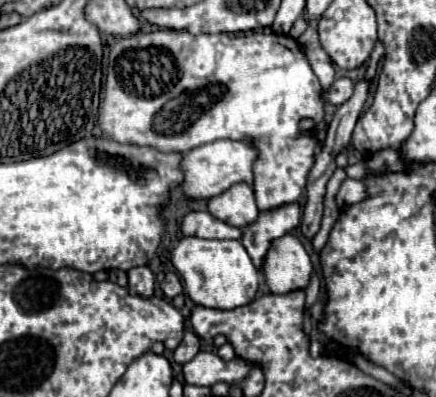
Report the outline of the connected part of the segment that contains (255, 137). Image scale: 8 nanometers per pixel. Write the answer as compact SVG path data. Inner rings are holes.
M155 30L155 32L139 32L133 36L125 36L119 38L115 42L115 46L109 52L109 68L107 68L107 84L105 84L105 98L101 102L99 108L99 126L103 130L105 136L109 136L111 140L119 142L119 144L139 144L139 146L151 146L151 148L159 148L159 152L187 152L191 148L201 146L203 142L215 142L221 138L227 140L247 140L251 144L255 144L255 148L259 148L259 156L255 160L255 180L253 180L253 190L255 190L255 200L257 200L257 208L259 210L271 210L277 208L281 204L289 204L289 202L297 202L303 192L305 192L305 184L307 184L307 176L309 170L315 164L315 138L301 134L299 132L299 120L301 118L311 118L315 122L323 120L323 98L321 98L321 84L317 80L317 76L313 74L303 50L299 48L299 44L283 34L263 34L263 32L245 32L245 34L233 34L233 38L229 34L199 34L193 36L185 30Z

